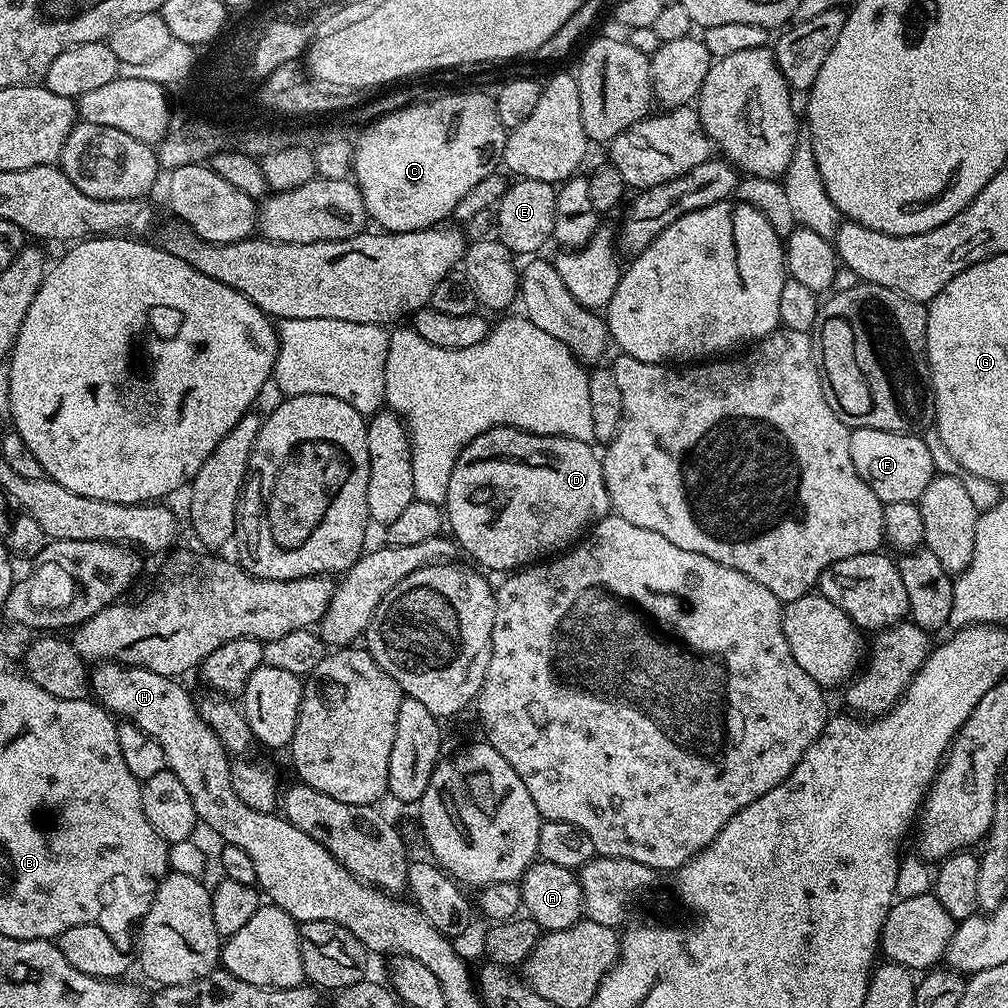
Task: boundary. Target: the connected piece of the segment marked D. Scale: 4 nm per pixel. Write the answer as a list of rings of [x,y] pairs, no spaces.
[[[491,428],[482,434],[478,434],[458,454],[458,462],[454,462],[454,470],[450,474],[450,486],[444,499],[446,505],[446,524],[454,537],[455,543],[461,549],[464,548],[481,564],[481,569],[489,568],[499,574],[511,574],[519,569],[527,568],[553,554],[563,553],[573,547],[591,529],[592,525],[603,516],[609,515],[612,503],[606,494],[606,482],[604,481],[604,466],[597,449],[589,441],[575,440],[565,436],[539,436],[533,432],[524,432],[520,428]]]

